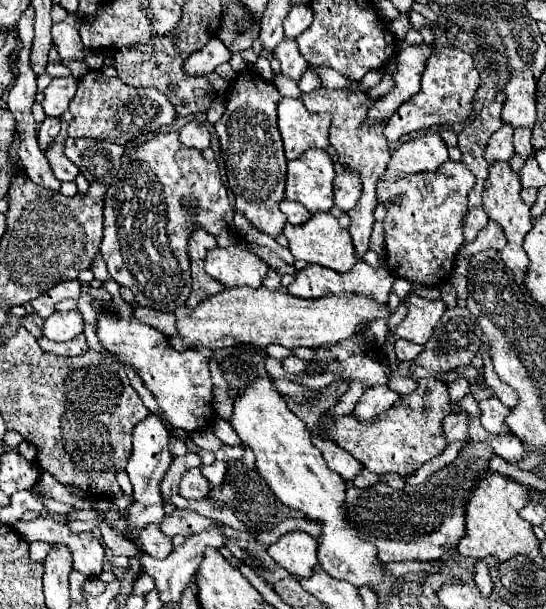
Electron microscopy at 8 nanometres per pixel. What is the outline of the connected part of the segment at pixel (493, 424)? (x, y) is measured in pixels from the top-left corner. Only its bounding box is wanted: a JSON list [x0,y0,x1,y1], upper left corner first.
[478,396,510,434]

